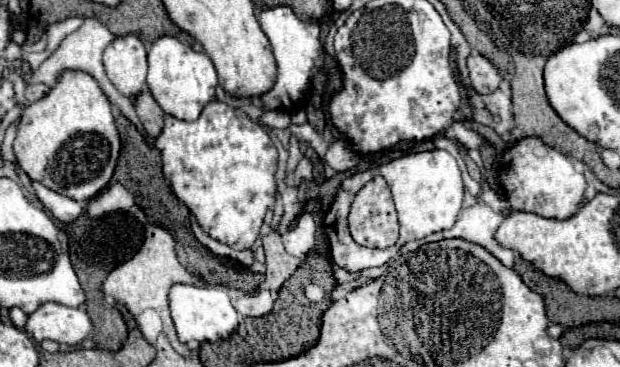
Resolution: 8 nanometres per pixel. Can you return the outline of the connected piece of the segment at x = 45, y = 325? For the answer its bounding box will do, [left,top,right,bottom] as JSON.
[24,303,92,345]

